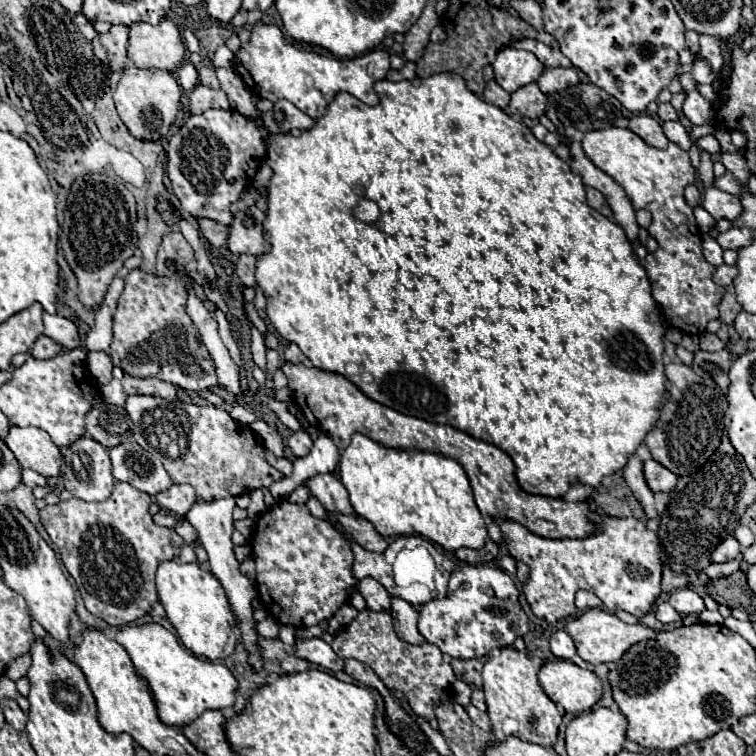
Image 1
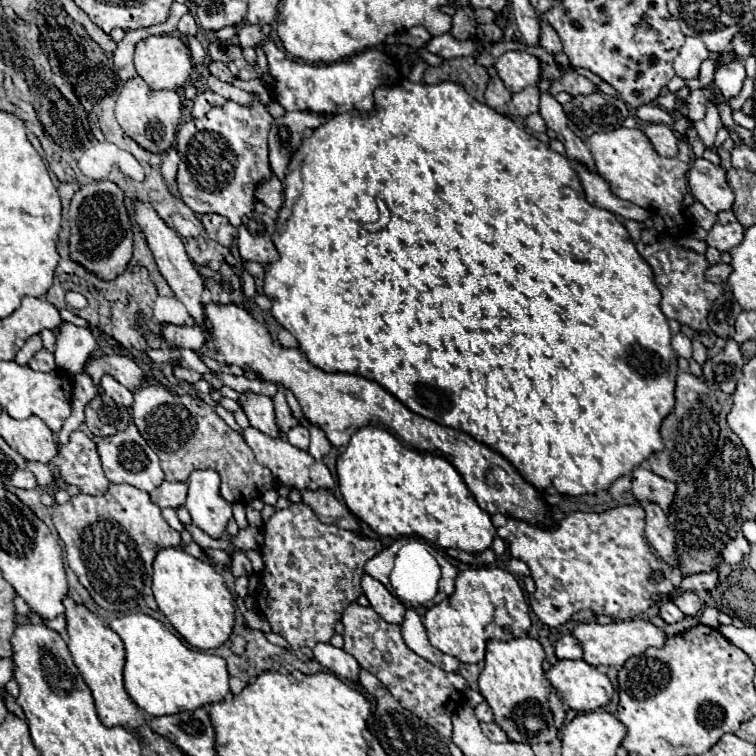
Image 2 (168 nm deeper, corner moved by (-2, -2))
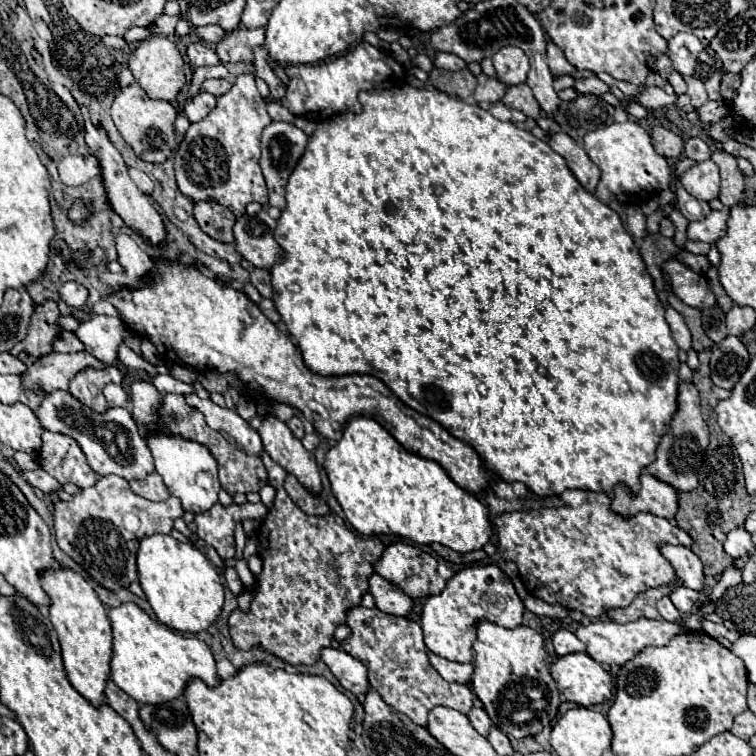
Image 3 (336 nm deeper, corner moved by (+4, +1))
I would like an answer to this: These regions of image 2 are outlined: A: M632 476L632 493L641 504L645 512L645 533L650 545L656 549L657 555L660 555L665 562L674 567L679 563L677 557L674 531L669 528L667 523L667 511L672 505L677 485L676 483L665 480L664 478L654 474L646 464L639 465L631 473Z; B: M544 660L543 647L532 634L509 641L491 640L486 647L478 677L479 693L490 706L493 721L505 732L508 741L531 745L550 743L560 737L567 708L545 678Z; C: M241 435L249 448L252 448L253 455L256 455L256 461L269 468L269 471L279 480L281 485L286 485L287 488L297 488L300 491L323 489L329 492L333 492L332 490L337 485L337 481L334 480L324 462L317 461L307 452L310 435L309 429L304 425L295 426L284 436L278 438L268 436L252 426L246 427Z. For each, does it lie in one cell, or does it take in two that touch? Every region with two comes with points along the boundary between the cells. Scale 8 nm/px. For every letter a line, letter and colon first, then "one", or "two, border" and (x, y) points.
A: two, border (640, 503), (643, 500), (652, 501), (657, 503), (665, 512)
B: one
C: two, border (284, 435), (290, 443), (306, 451)

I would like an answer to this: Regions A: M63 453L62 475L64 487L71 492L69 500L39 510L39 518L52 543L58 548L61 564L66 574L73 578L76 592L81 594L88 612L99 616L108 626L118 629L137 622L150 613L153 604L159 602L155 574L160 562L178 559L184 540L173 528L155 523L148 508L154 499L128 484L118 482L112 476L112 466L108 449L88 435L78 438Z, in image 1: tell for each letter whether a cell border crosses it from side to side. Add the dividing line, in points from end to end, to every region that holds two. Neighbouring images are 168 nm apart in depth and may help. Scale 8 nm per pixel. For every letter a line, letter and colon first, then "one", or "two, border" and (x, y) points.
A: two, border (115, 481), (111, 494), (101, 501), (86, 501), (79, 497), (72, 497)

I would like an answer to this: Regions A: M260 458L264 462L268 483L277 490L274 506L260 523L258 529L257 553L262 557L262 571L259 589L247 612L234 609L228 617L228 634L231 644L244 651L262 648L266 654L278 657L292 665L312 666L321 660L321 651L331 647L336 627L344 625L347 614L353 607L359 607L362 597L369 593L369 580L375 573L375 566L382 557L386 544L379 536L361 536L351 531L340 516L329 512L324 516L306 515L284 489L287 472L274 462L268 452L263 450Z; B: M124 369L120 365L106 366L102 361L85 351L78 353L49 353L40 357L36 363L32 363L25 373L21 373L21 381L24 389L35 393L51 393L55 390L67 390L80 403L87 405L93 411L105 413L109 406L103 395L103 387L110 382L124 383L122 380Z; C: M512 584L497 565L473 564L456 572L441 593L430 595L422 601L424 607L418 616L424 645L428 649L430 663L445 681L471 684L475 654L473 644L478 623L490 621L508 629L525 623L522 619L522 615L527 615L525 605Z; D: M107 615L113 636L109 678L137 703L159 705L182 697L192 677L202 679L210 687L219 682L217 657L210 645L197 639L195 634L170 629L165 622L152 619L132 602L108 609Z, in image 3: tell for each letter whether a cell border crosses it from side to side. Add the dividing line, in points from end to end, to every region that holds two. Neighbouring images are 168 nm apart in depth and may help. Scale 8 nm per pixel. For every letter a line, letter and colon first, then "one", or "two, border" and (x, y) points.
A: one
B: two, border (107, 366), (85, 366), (68, 382), (67, 390)
C: two, border (428, 652), (433, 652), (450, 660), (472, 664)
D: one

